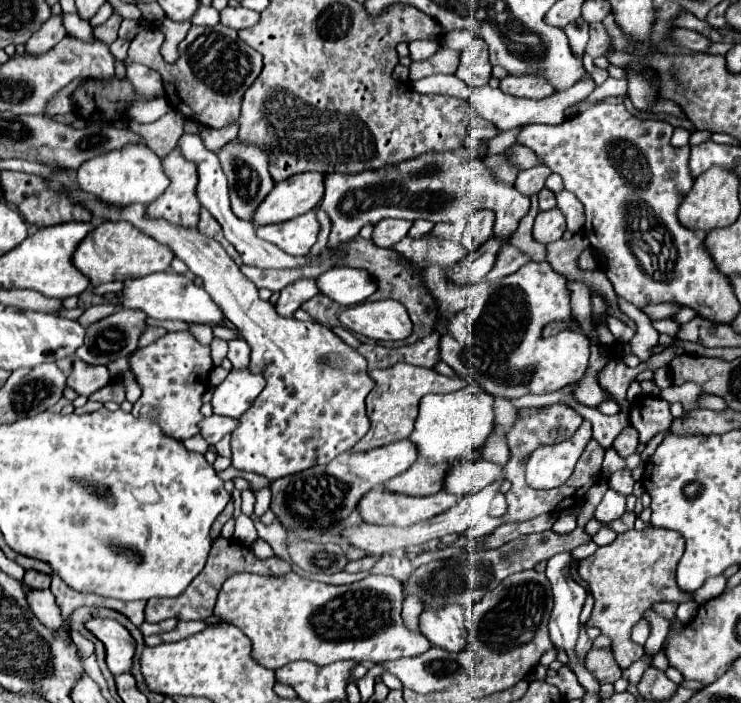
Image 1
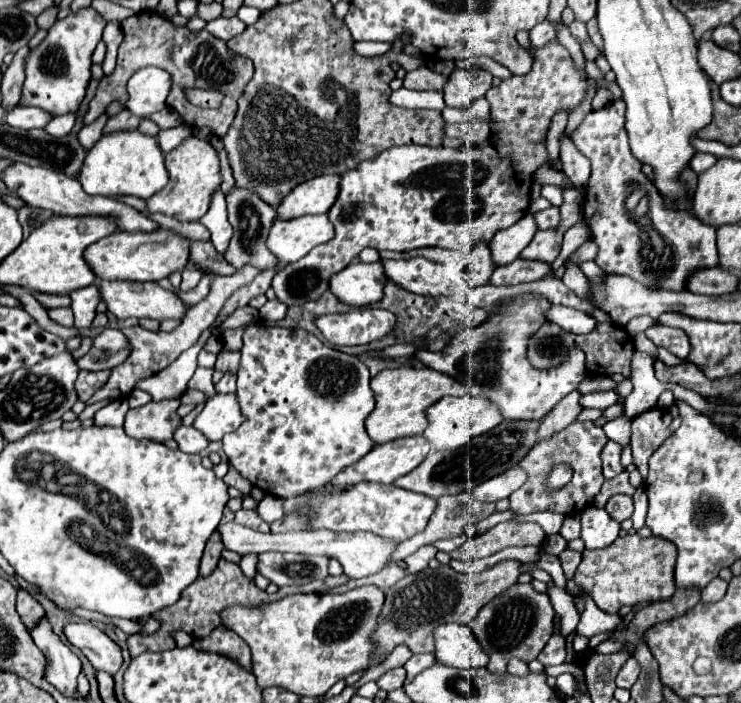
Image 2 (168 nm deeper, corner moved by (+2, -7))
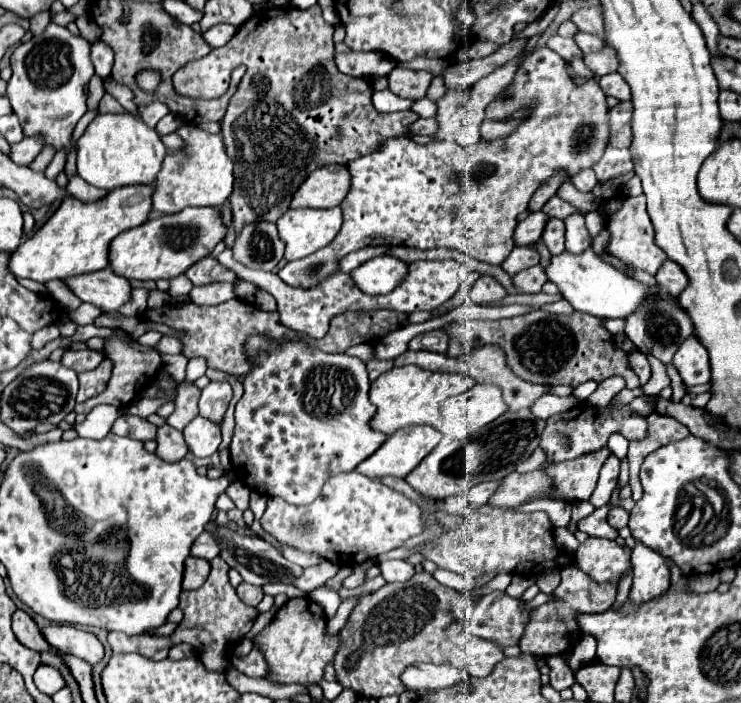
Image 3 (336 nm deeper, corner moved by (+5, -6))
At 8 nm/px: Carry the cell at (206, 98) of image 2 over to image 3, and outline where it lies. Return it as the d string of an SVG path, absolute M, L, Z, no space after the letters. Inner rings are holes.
M320 5L310 9L296 7L270 7L256 11L236 35L220 49L212 49L206 57L186 63L174 75L174 87L180 95L214 99L224 95L228 89L228 79L234 67L246 65L246 75L238 91L232 95L228 111L222 119L222 135L228 155L234 161L234 193L230 195L230 209L236 237L240 235L244 223L270 221L276 223L284 211L290 209L290 199L302 181L318 167L350 161L368 155L388 137L402 137L408 133L408 123L416 121L416 113L380 113L372 105L372 85L368 79L350 77L336 69L334 65L334 27L322 19Z

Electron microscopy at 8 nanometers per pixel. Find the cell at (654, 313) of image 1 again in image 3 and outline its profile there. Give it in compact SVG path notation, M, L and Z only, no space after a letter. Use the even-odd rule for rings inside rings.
M550 219L546 223L542 241L546 243L546 247L550 249L552 255L560 255L564 251L564 221Z

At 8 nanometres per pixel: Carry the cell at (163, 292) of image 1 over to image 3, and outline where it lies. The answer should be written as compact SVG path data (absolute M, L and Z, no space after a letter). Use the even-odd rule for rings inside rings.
M110 267L68 277L64 279L64 283L78 299L92 303L106 313L114 313L120 305L124 305L130 299L132 291L128 279L116 275Z

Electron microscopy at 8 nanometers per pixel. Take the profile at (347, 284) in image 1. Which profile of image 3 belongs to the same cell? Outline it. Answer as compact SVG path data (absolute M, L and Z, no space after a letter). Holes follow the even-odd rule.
M390 255L370 259L356 267L352 273L354 283L368 295L382 295L396 289L408 275L408 263Z

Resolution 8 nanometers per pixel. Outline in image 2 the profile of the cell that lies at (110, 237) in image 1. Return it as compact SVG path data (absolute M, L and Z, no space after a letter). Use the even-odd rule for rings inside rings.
M171 230L161 232L113 232L107 238L91 244L85 250L85 260L101 280L133 280L133 282L157 282L167 278L175 270L183 270L189 260L189 242Z

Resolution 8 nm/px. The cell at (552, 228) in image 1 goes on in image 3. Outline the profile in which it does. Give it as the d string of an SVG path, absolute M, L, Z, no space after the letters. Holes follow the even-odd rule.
M514 247L512 253L508 255L508 259L502 263L502 269L508 273L508 275L516 275L532 265L538 265L540 263L540 255L530 249L530 247Z

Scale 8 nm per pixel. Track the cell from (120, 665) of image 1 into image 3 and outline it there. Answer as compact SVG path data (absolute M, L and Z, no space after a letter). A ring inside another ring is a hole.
M50 625L42 629L42 635L60 653L70 653L90 665L102 661L104 647L92 633L86 633L72 625Z

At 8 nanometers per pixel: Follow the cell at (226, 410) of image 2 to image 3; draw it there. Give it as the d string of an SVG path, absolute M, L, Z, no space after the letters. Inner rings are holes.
M194 417L186 429L182 431L188 451L194 457L210 457L212 453L218 451L220 445L220 427L216 423L208 423L208 419L198 419Z

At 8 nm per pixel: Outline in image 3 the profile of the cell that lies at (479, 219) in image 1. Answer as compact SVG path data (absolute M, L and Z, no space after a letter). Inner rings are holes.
M482 275L468 291L468 299L476 305L492 305L504 297L506 297L506 289L490 275Z

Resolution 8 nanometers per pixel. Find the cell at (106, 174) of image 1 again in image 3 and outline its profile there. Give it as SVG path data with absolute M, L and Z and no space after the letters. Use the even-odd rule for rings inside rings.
M98 113L76 141L76 147L78 175L86 183L106 191L136 183L152 185L162 167L162 159L166 157L166 147L160 135L132 113Z

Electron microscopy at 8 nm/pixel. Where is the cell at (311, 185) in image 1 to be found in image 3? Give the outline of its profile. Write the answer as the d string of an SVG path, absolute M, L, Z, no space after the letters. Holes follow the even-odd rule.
M324 165L298 187L292 197L290 207L312 207L312 209L330 209L344 201L350 191L350 171L346 165Z

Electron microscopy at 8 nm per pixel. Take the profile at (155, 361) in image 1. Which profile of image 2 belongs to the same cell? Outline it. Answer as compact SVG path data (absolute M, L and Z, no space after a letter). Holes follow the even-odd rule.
M167 398L161 402L151 400L141 408L129 410L123 428L133 438L167 442L181 426L183 418L177 414L179 406L181 406L179 398Z

